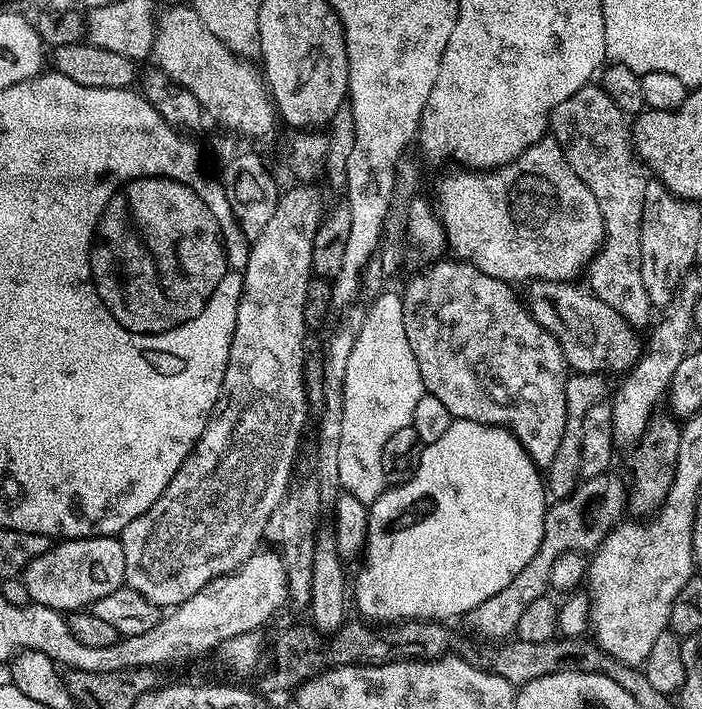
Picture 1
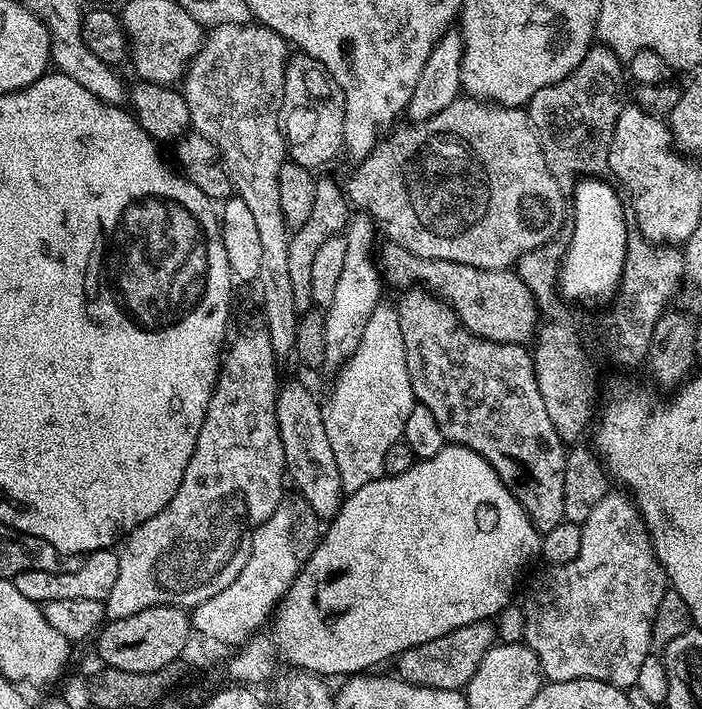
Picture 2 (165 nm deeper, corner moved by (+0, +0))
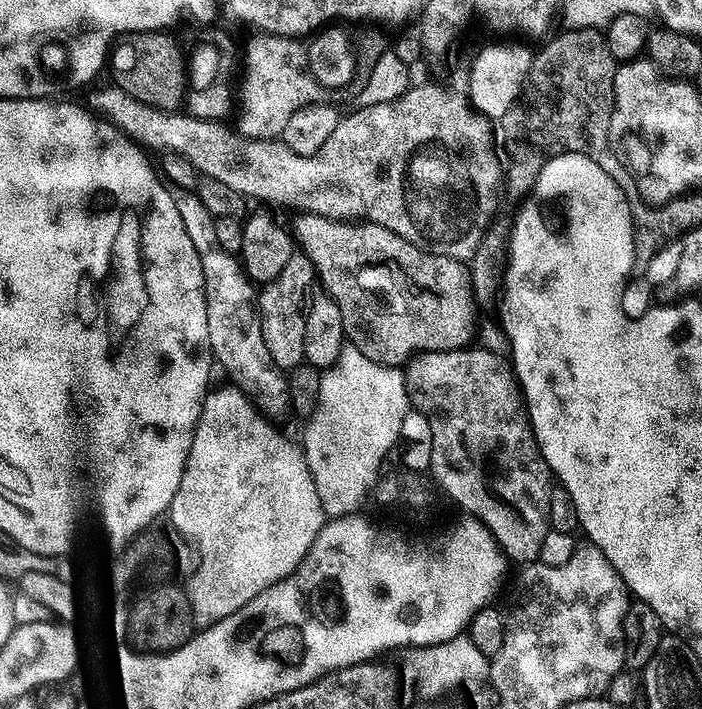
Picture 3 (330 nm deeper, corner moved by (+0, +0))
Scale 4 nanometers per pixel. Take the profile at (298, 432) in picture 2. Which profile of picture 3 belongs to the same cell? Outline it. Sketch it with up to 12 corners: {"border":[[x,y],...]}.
{"border":[[168,184],[202,262],[212,354],[261,413],[290,408],[257,289],[196,190]]}

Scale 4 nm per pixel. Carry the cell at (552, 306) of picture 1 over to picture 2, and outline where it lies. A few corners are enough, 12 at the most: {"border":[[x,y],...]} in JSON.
{"border":[[388,242],[385,285],[427,288],[484,340],[527,345],[536,300],[515,271],[424,260]]}

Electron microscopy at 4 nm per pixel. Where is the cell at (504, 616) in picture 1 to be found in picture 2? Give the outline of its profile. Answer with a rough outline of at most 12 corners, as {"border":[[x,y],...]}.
{"border":[[491,619],[458,626],[395,661],[399,679],[464,690],[497,643]]}

